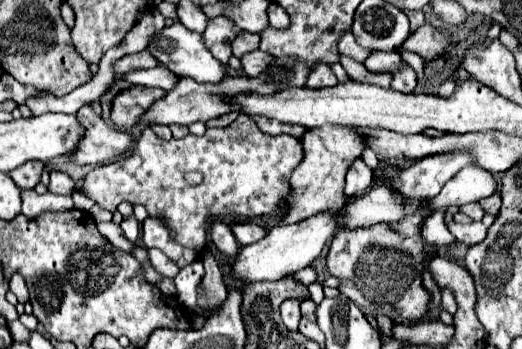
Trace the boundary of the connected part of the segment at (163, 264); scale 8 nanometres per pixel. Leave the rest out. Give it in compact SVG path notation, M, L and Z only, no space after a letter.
M149 250L149 260L151 260L151 264L153 264L153 268L161 274L161 276L165 276L165 278L175 278L175 274L179 272L179 268L175 266L175 264L171 264L169 260L167 260L167 256L161 256L159 254L159 250Z

